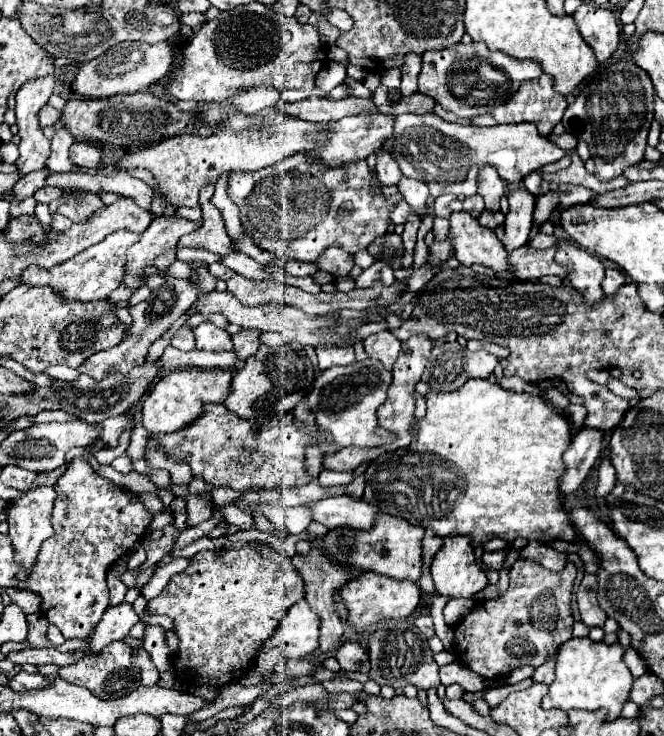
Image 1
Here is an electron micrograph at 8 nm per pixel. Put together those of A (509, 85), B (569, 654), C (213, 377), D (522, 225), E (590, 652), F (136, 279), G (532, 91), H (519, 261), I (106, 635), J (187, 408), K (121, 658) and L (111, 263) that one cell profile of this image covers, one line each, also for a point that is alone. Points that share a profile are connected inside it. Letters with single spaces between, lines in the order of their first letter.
A
B E
C J
D
F
G
H
I
K
L

